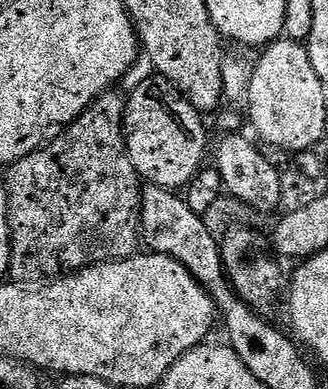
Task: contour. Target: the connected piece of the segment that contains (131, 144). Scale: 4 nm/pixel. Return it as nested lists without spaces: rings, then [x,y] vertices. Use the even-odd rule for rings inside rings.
[[[153,77],[144,79],[126,98],[126,151],[143,183],[178,192],[203,169],[205,121],[167,78]]]

